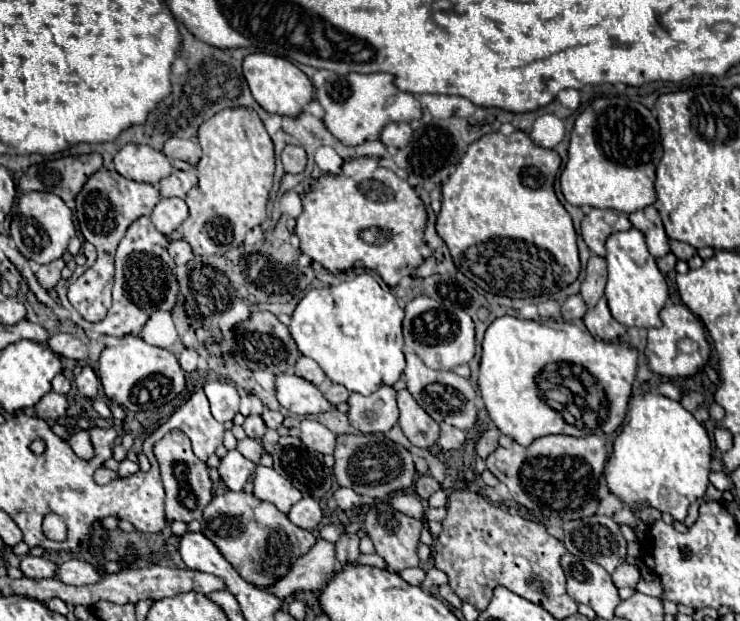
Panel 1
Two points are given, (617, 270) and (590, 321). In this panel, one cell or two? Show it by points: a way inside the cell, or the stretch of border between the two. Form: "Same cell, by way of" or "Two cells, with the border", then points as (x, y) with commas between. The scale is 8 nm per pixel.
Two cells, with the border (605, 296), (612, 317), (614, 317), (614, 319), (616, 319), (618, 323), (624, 324), (627, 328)

